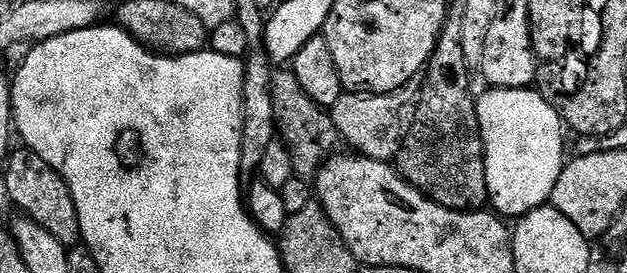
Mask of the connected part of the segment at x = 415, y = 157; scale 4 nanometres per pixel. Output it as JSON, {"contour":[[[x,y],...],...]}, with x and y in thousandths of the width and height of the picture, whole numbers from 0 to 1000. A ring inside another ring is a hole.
{"contour":[[[715,81],[700,136],[700,161],[687,201],[687,227],[679,249],[681,308],[675,319],[675,396],[649,498],[641,553],[633,571],[633,608],[654,663],[657,685],[681,703],[689,729],[711,758],[732,773],[770,766],[778,755],[777,608],[774,604],[774,546],[770,491],[764,469],[764,396],[759,337],[751,337],[748,249],[738,190],[738,103],[730,81]]]}

